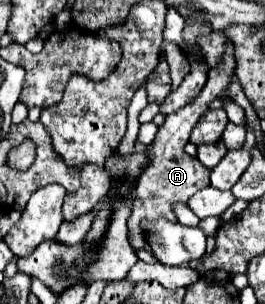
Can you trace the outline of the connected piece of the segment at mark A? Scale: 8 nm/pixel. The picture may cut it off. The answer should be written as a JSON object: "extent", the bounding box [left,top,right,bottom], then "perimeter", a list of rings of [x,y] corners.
{"extent":[128,41,236,249],"perimeter":[[[228,41],[228,51],[224,55],[224,61],[220,67],[210,69],[208,71],[208,81],[202,89],[202,93],[194,99],[194,103],[190,103],[188,107],[182,107],[180,111],[172,113],[166,117],[164,125],[158,129],[156,139],[150,143],[150,155],[152,155],[152,165],[146,167],[136,183],[134,189],[134,199],[132,199],[132,217],[128,221],[128,235],[130,235],[130,245],[134,249],[142,249],[146,247],[144,241],[144,233],[140,231],[140,219],[158,219],[158,215],[164,215],[166,219],[176,221],[176,215],[172,213],[172,205],[174,203],[186,203],[196,191],[204,189],[210,185],[210,171],[198,161],[192,159],[186,151],[184,145],[188,143],[190,131],[192,127],[198,123],[200,115],[204,115],[208,111],[208,105],[218,99],[218,95],[226,93],[226,83],[230,81],[232,71],[236,69],[236,61],[234,61],[234,45]]]}

